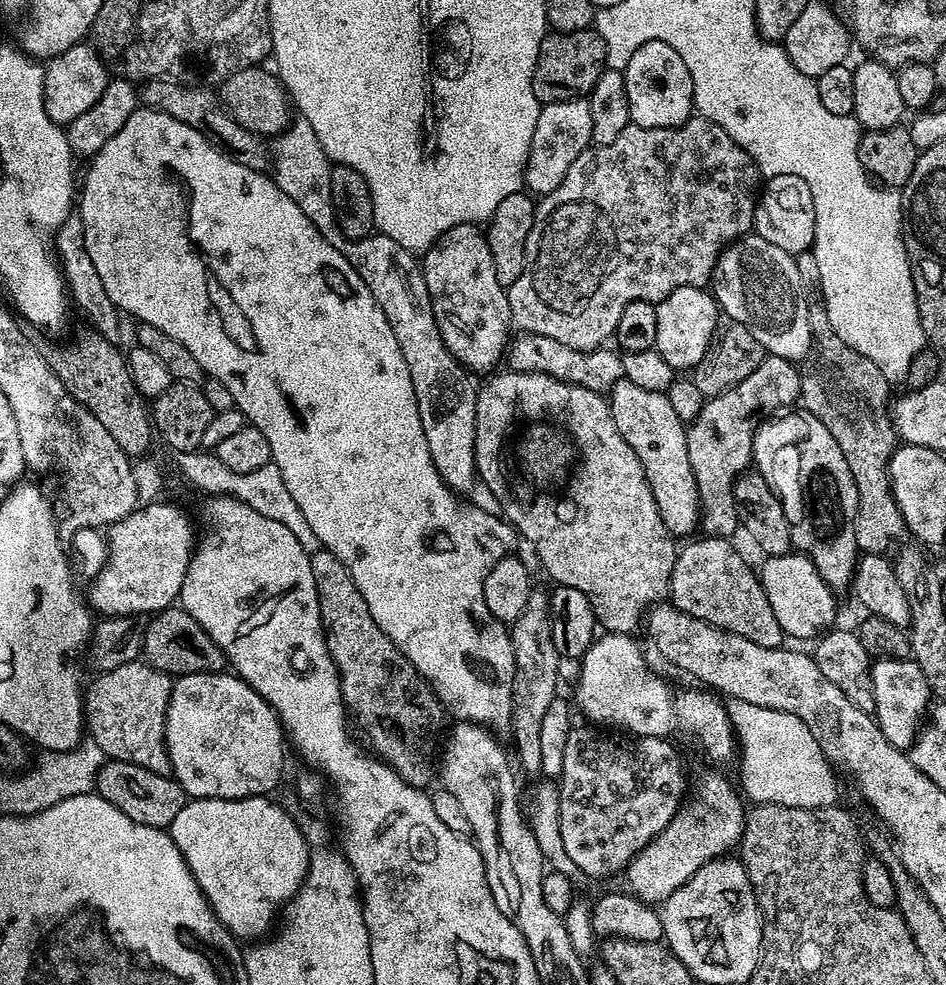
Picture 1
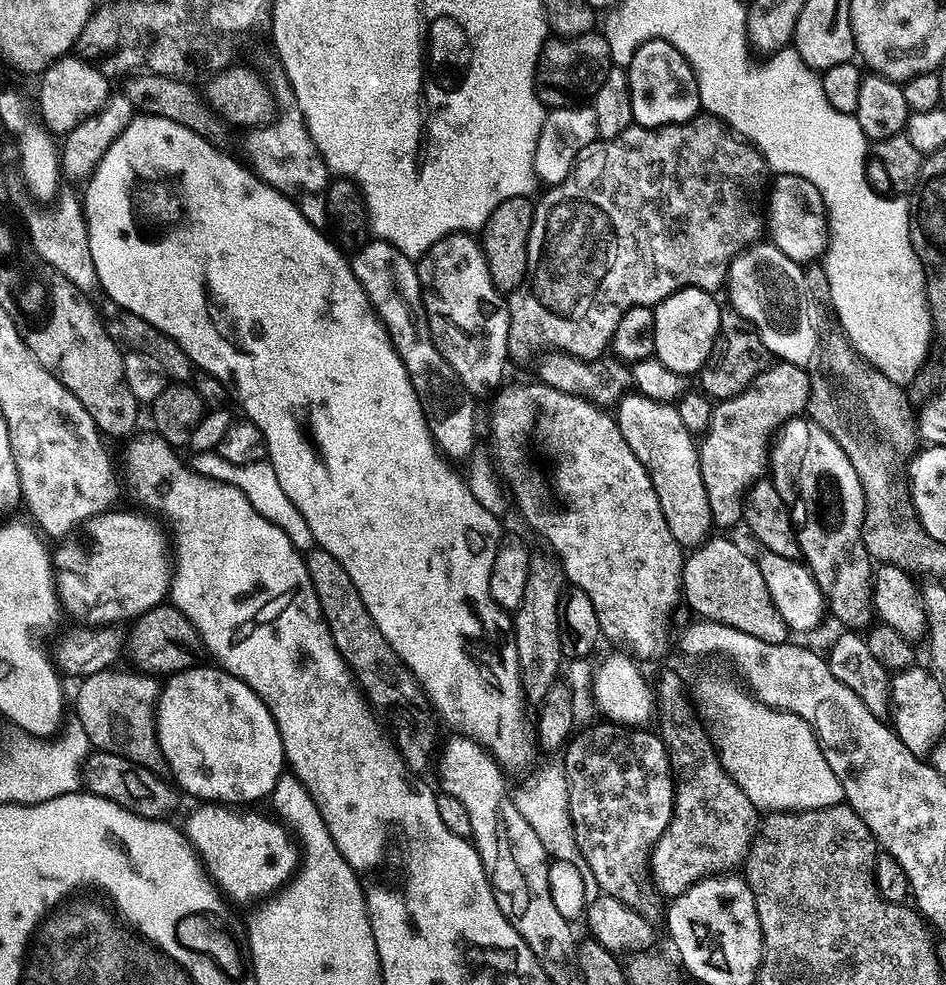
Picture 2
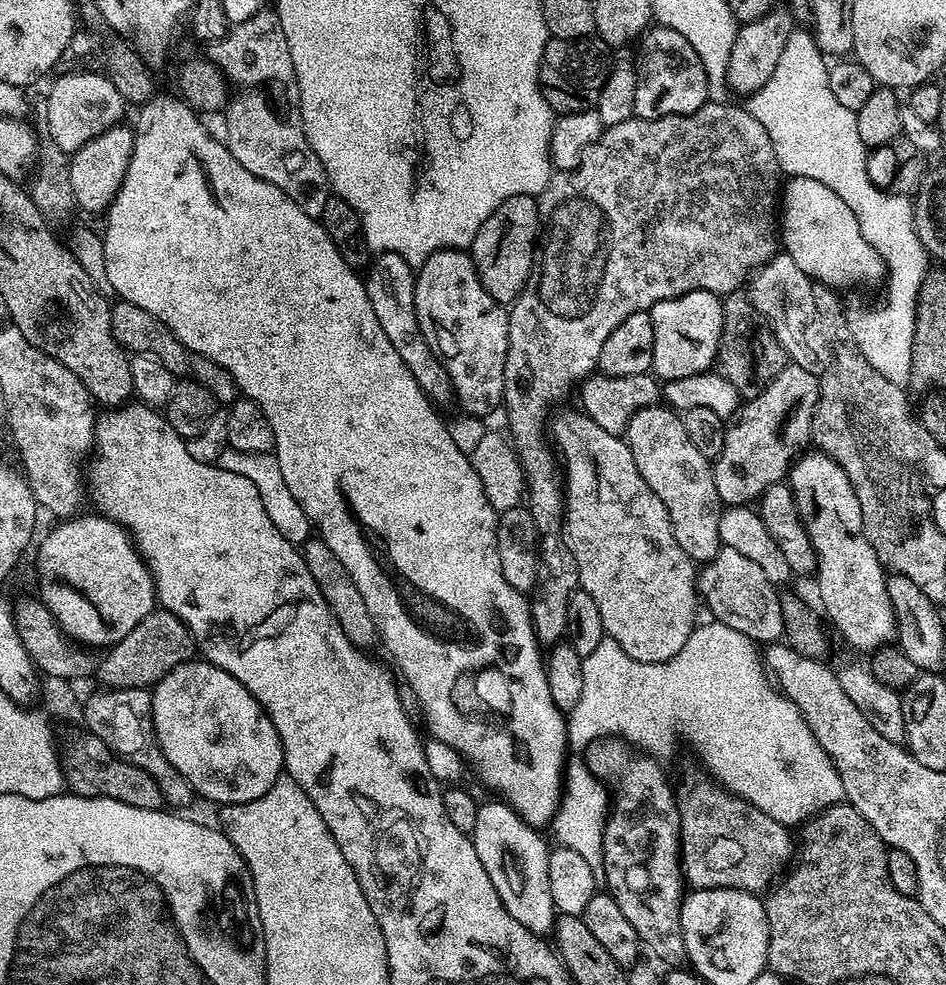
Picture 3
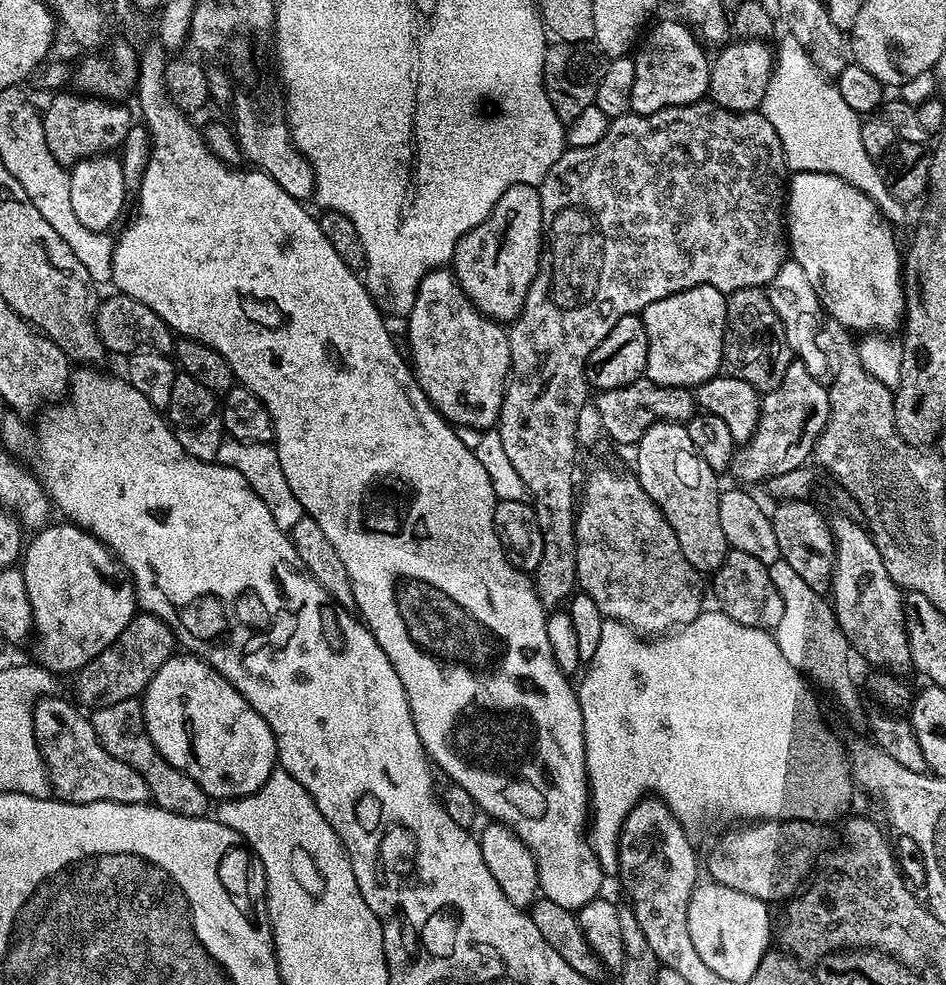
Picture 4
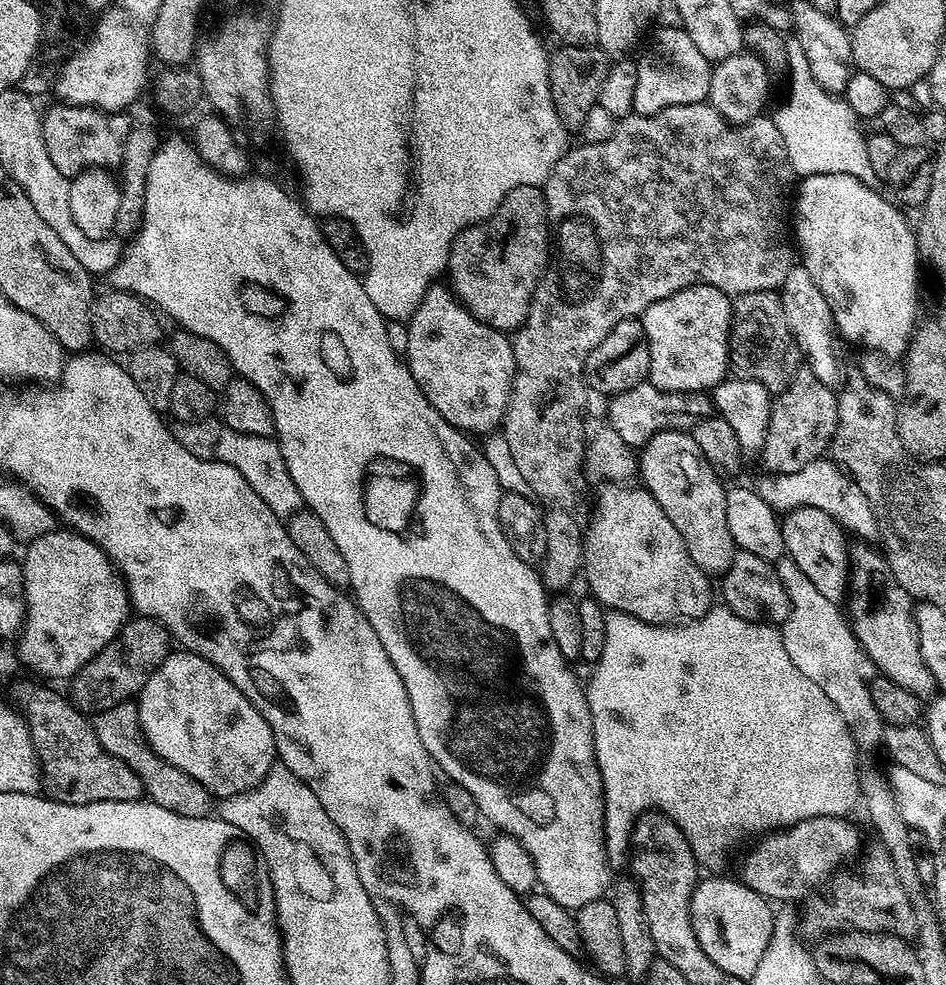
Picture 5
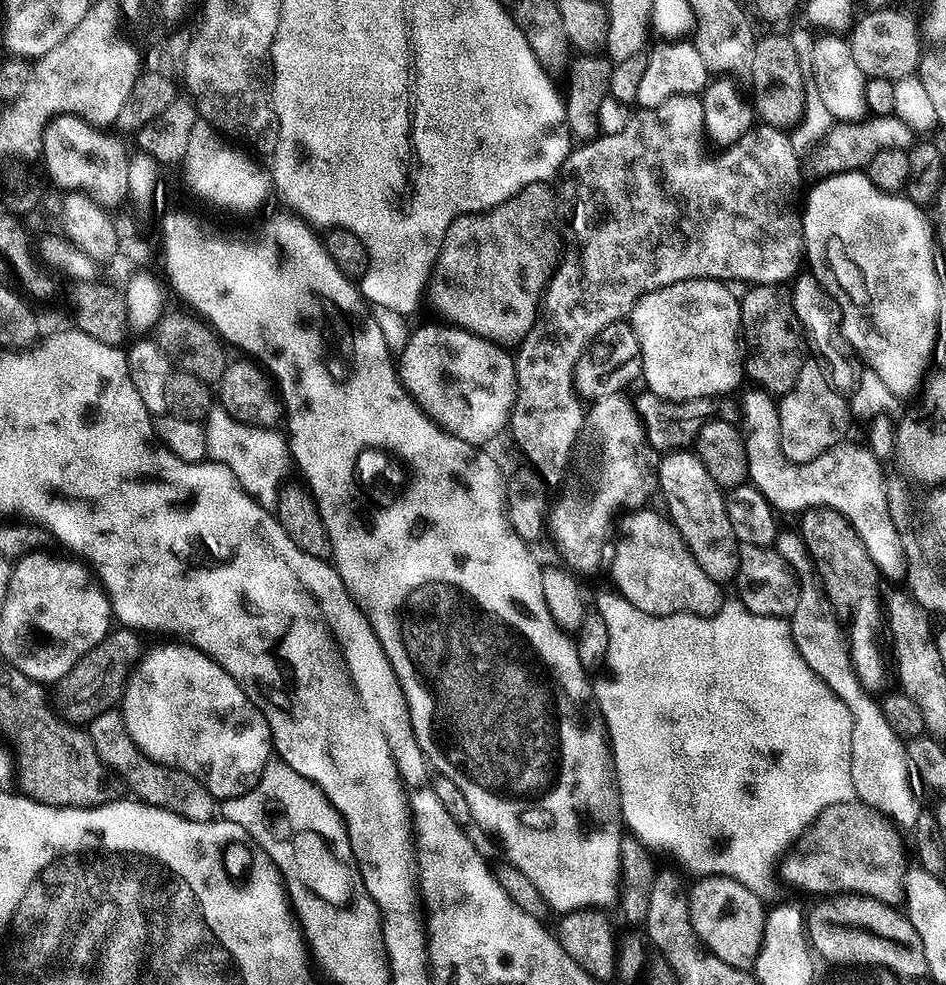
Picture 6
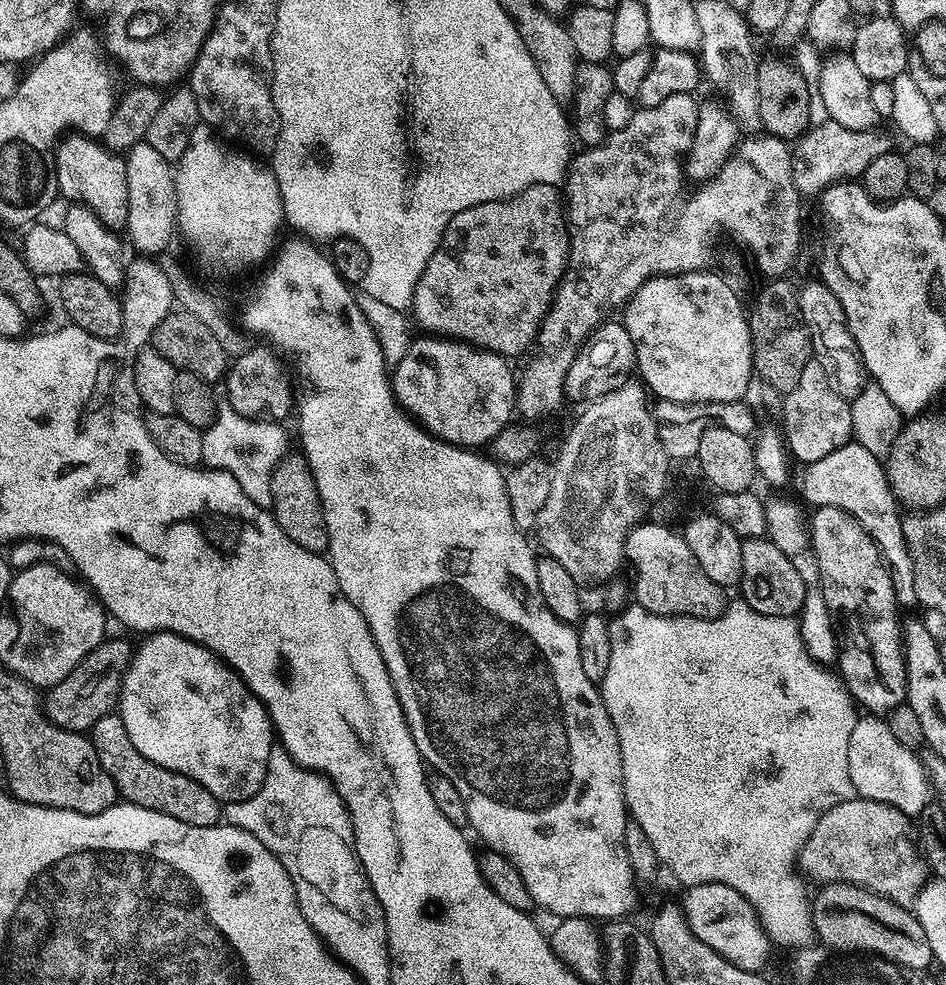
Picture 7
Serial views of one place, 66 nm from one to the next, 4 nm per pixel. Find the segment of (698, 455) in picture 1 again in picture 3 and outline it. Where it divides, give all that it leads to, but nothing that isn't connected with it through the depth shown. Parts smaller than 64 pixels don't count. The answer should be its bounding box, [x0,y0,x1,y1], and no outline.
[712,362,819,505]

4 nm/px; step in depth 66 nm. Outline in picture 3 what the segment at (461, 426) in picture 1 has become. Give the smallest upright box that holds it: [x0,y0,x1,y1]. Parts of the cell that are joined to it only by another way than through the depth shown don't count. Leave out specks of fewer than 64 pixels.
[363,252,453,410]

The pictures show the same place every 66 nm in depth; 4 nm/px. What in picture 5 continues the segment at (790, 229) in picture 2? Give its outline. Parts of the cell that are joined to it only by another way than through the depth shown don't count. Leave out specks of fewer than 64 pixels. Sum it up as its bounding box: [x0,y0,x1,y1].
[794,174,918,357]

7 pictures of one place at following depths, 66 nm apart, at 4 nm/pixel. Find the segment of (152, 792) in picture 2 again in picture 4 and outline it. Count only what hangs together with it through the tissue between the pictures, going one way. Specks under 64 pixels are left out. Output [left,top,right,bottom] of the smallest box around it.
[33,699,149,804]

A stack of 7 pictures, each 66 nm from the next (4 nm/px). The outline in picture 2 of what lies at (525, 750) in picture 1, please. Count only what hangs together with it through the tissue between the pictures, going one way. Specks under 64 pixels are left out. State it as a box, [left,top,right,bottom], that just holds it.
[513,576,564,702]

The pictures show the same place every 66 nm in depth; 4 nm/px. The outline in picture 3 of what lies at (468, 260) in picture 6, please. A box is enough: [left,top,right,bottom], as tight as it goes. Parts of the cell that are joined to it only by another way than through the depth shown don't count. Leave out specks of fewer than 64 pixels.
[470,194,541,305]

